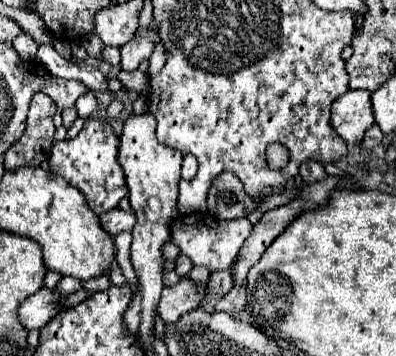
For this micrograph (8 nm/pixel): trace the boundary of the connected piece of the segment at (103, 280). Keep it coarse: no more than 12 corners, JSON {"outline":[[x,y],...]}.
{"outline":[[104,273],[100,277],[88,279],[84,289],[90,293],[108,289],[110,277]]}

